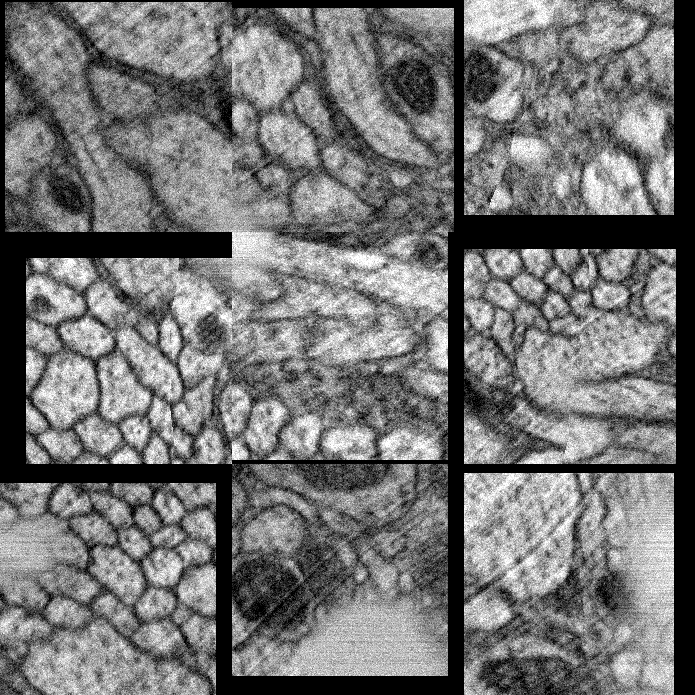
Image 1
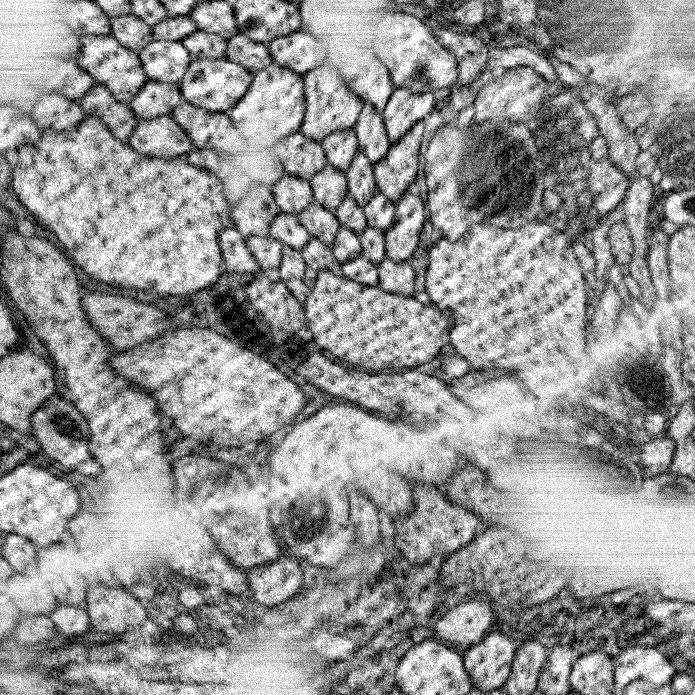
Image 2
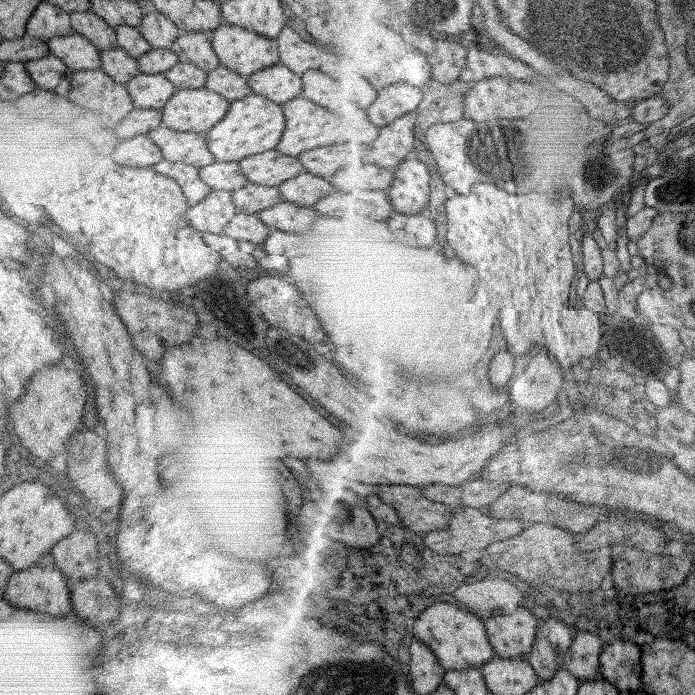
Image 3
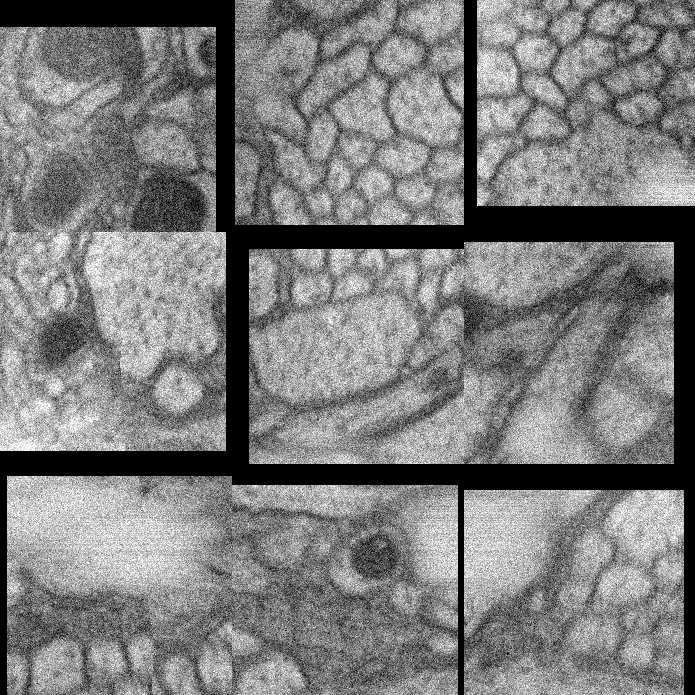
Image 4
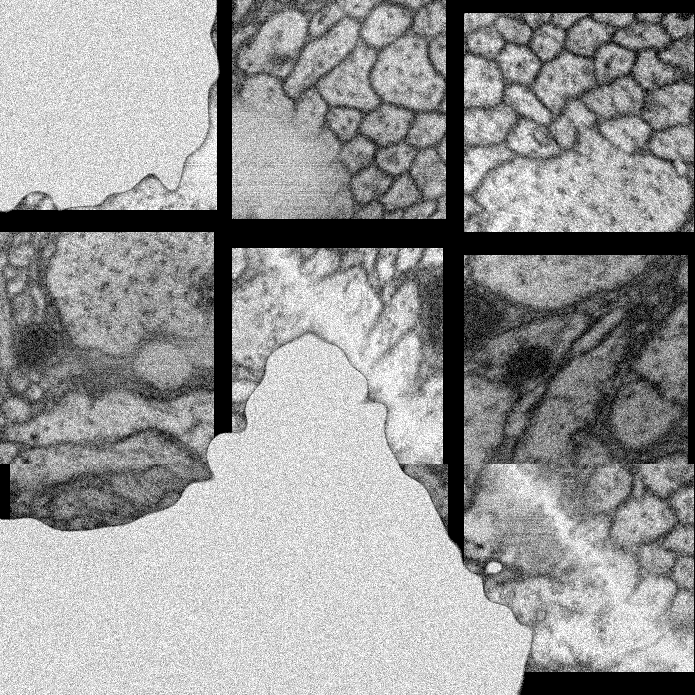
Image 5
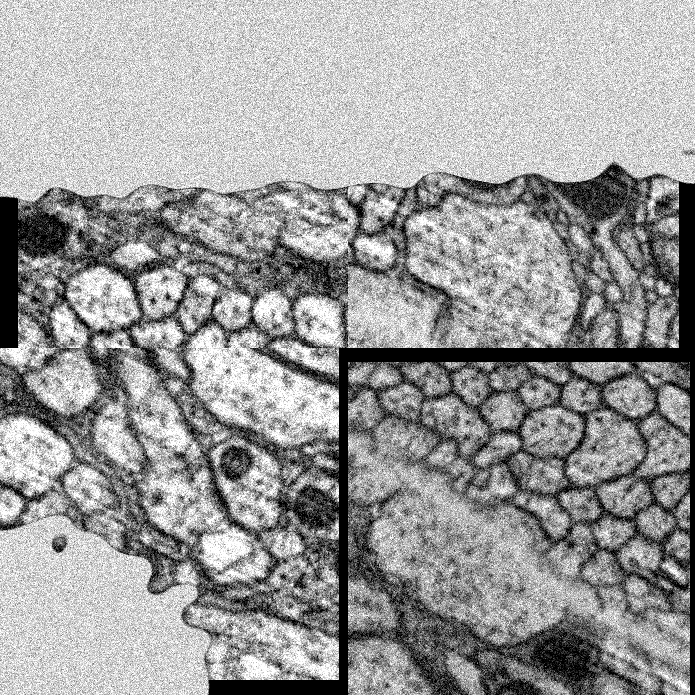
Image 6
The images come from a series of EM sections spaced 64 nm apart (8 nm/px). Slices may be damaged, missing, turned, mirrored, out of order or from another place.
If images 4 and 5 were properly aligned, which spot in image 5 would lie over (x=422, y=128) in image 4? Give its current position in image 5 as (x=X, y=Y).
(x=406, y=99)

